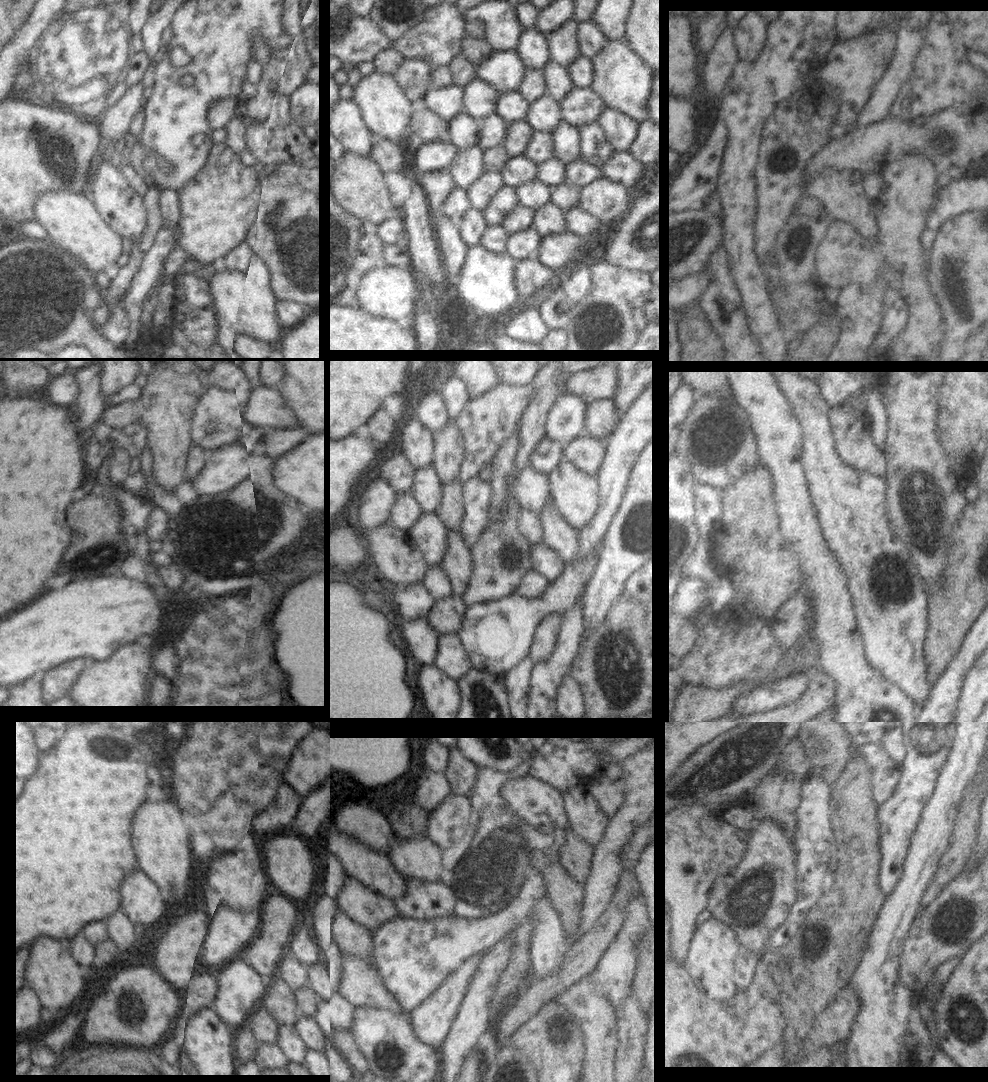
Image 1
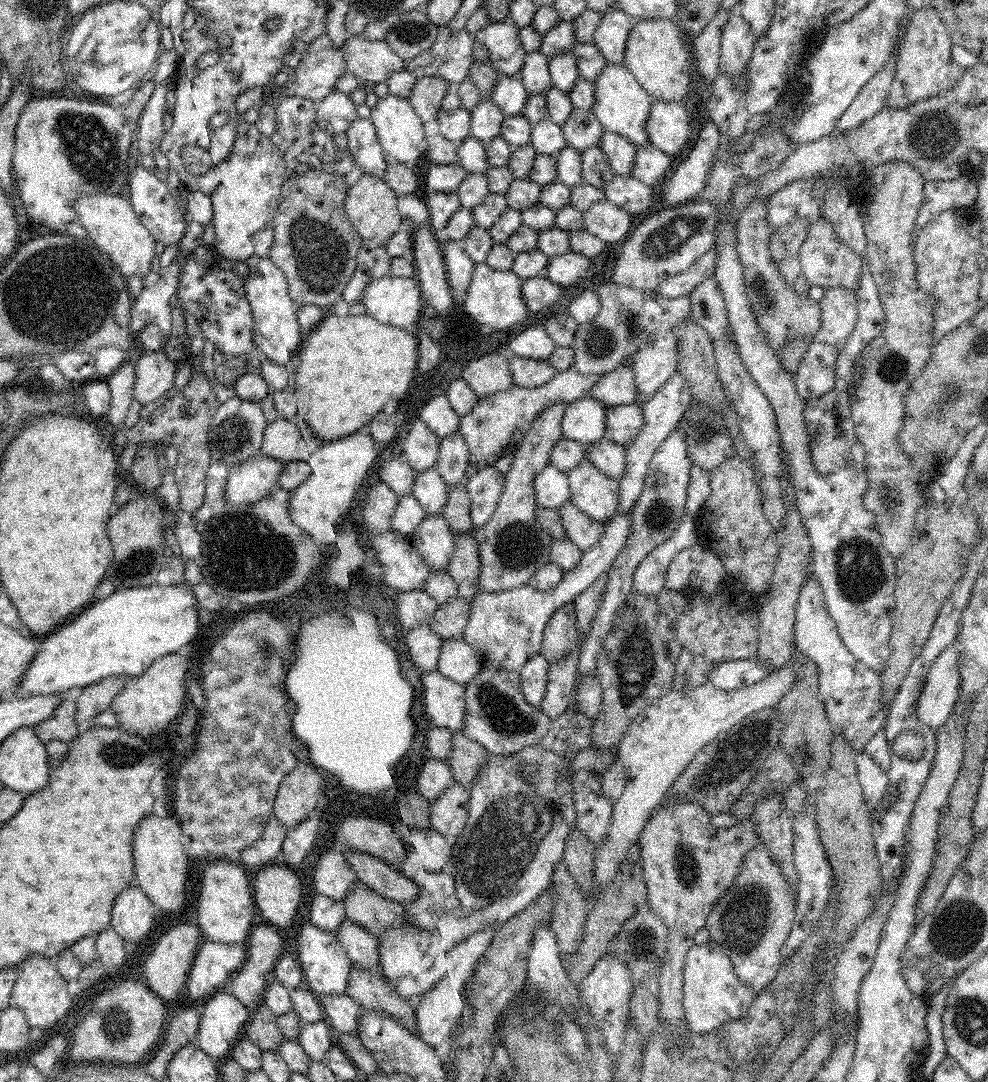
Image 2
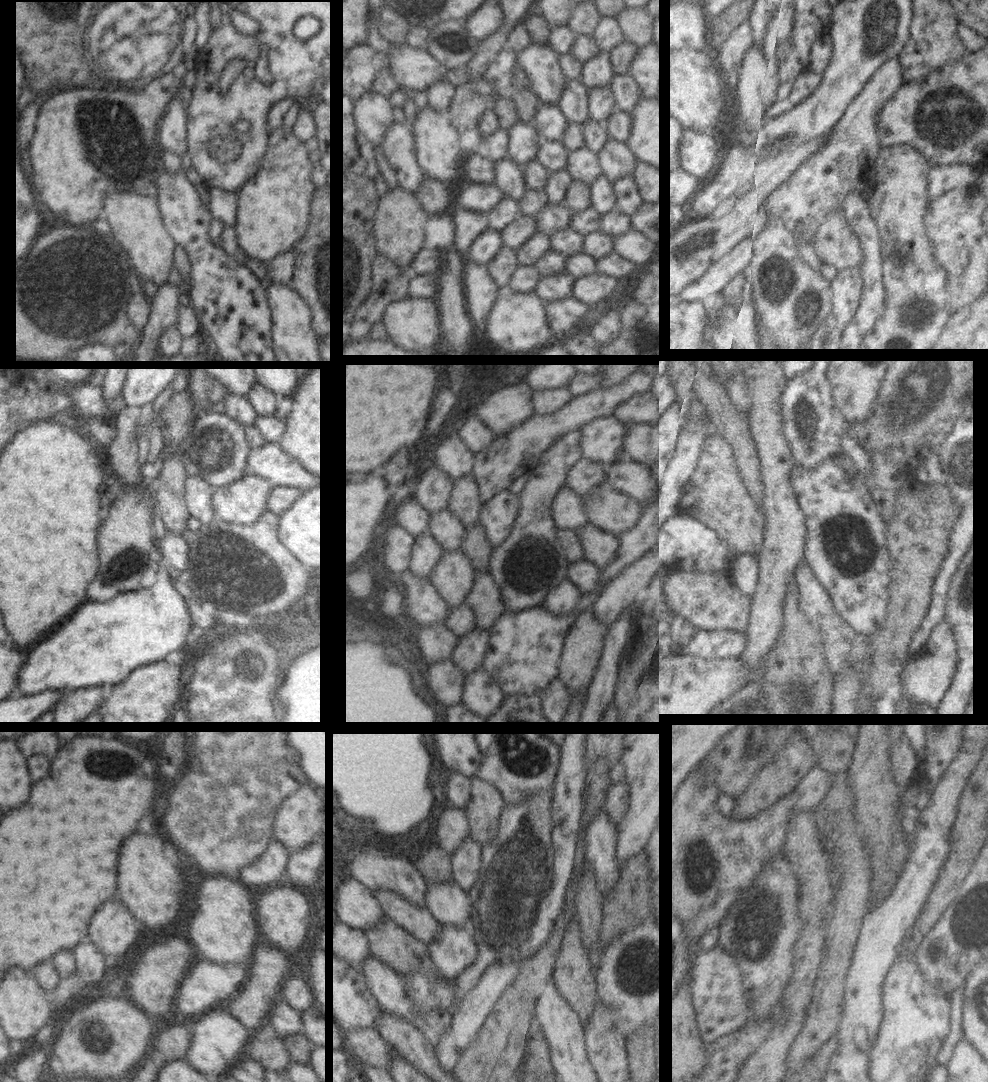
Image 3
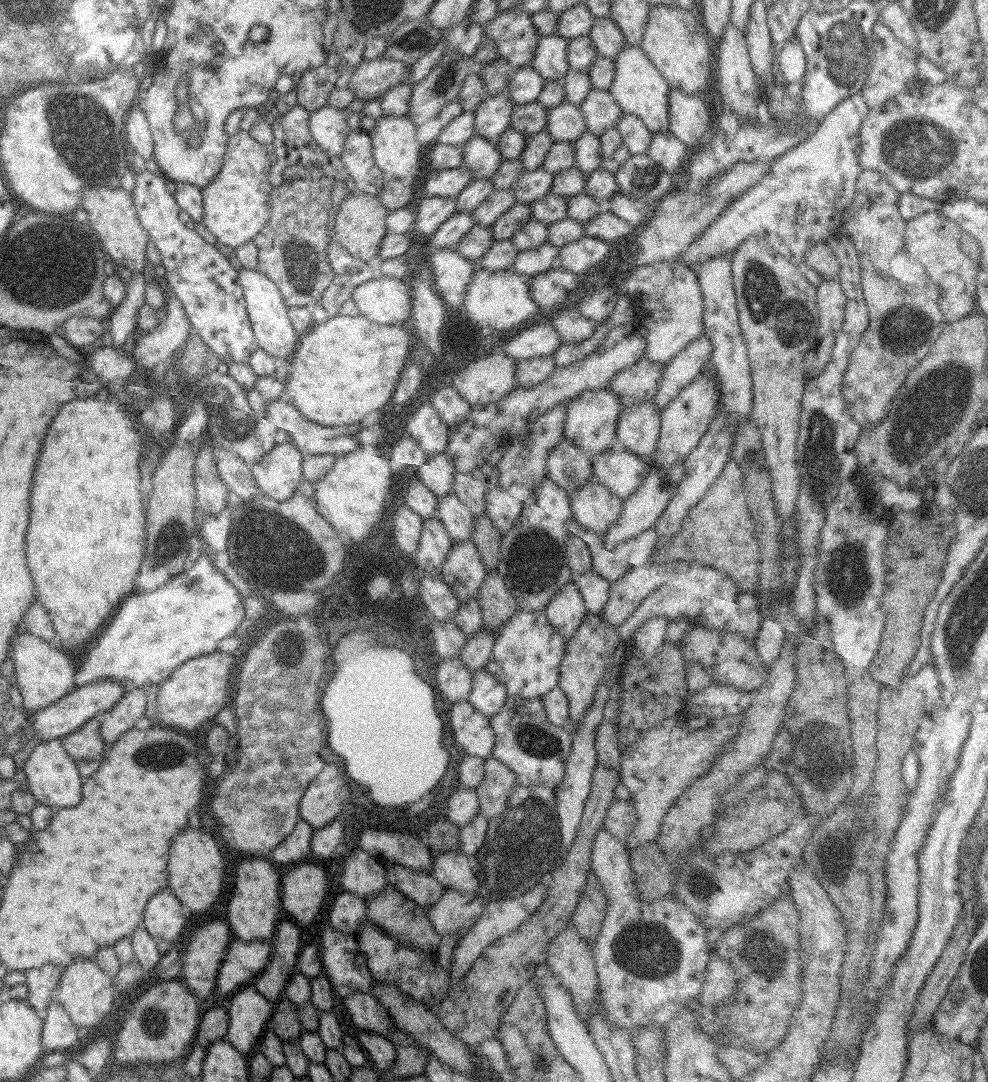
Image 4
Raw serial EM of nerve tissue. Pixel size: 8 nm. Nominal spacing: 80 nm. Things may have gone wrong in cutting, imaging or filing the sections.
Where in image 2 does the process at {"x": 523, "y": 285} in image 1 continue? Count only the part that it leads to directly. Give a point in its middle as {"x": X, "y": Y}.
{"x": 540, "y": 293}

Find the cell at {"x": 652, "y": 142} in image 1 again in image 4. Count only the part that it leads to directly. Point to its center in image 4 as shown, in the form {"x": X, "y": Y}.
{"x": 667, "y": 151}

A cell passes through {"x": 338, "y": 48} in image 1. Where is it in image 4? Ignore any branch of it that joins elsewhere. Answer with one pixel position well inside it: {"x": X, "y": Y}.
{"x": 373, "y": 79}

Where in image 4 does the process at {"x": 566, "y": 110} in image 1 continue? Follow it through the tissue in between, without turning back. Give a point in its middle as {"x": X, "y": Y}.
{"x": 602, "y": 112}

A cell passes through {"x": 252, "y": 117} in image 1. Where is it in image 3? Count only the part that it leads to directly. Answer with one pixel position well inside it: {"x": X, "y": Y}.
{"x": 355, "y": 77}

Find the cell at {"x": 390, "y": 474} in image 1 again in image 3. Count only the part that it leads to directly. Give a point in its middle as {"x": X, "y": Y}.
{"x": 415, "y": 519}

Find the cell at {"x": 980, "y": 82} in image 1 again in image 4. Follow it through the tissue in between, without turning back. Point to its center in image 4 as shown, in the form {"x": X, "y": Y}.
{"x": 894, "y": 70}

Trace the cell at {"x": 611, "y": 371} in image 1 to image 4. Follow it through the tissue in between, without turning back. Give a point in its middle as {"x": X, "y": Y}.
{"x": 641, "y": 382}

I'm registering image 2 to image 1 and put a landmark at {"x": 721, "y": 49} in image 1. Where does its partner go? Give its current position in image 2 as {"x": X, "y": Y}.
{"x": 702, "y": 46}

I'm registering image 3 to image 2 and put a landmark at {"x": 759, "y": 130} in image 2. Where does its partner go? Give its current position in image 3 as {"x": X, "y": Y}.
{"x": 777, "y": 118}

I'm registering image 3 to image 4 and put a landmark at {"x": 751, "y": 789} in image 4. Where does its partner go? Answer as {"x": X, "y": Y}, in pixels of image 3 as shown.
{"x": 762, "y": 750}

